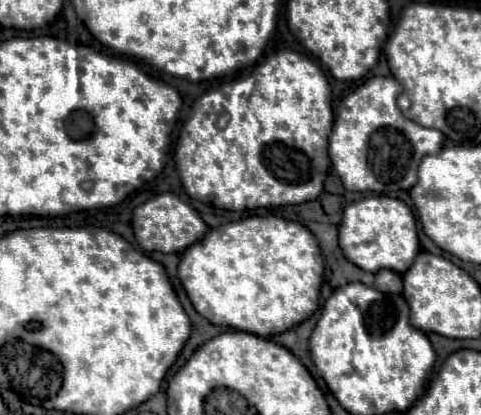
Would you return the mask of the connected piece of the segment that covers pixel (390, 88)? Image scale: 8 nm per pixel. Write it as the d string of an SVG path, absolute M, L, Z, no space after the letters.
M369 77L353 93L341 99L337 109L337 119L329 135L329 157L331 165L341 177L345 189L349 191L377 191L377 193L395 193L399 189L411 189L417 183L417 167L425 155L437 155L443 147L443 133L439 129L421 127L415 121L407 119L397 107L397 95L403 87L387 77Z

